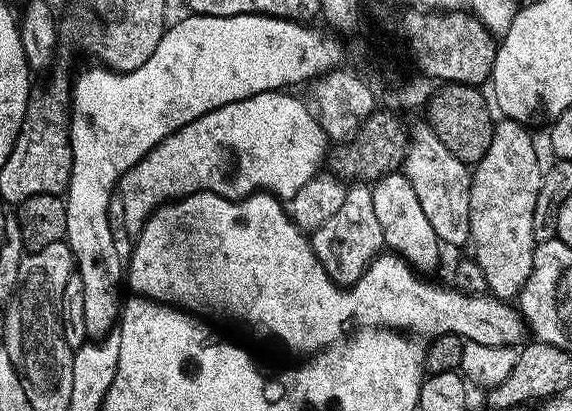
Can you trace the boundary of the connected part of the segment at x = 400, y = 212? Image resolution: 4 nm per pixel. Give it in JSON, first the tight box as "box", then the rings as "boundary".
{"box":[371,172,443,272],"boundary":[[[403,172],[388,174],[372,183],[371,189],[375,200],[375,217],[379,220],[379,228],[383,228],[386,247],[418,272],[435,269],[441,262],[443,244],[435,236],[435,228],[431,228],[431,223],[427,221],[419,204],[419,196],[415,196],[415,188],[411,188],[411,180],[407,180]]]}

